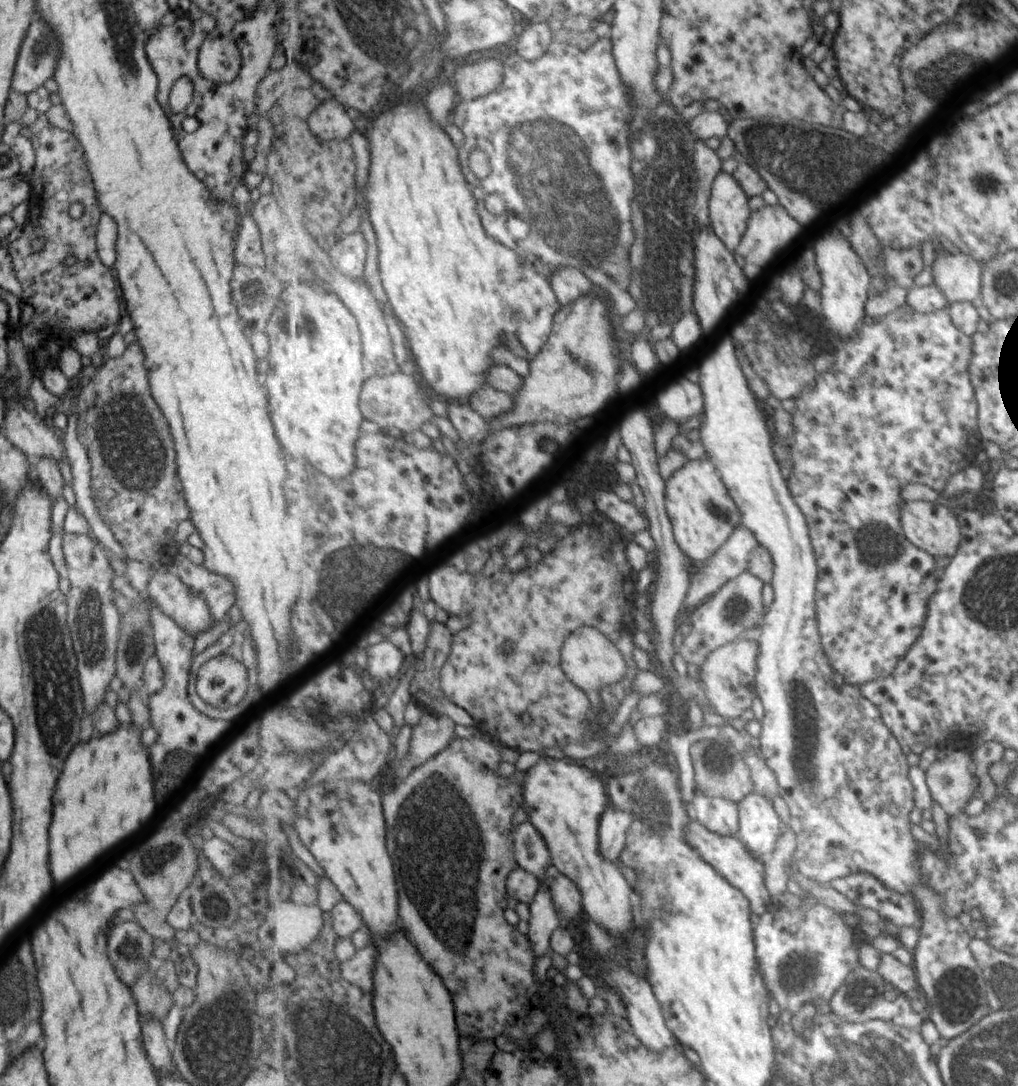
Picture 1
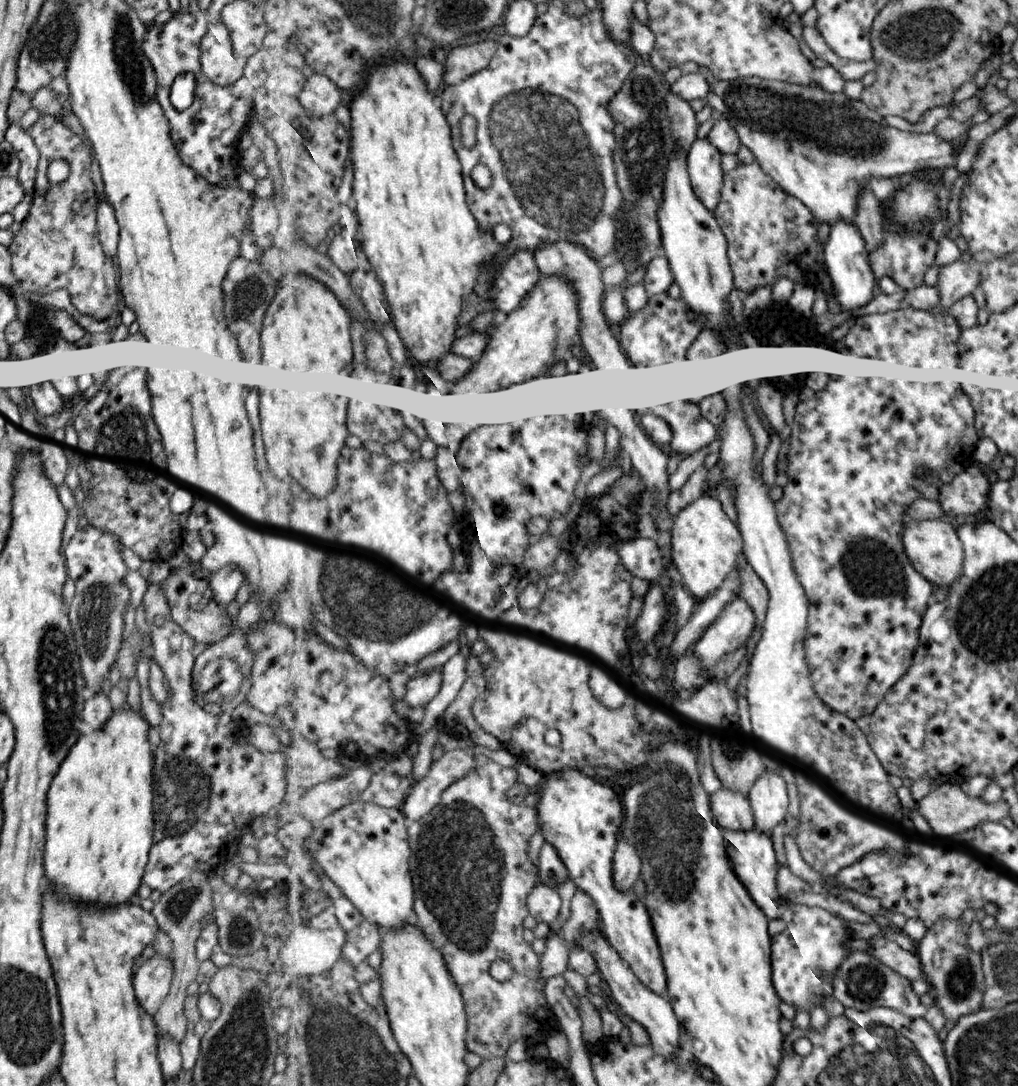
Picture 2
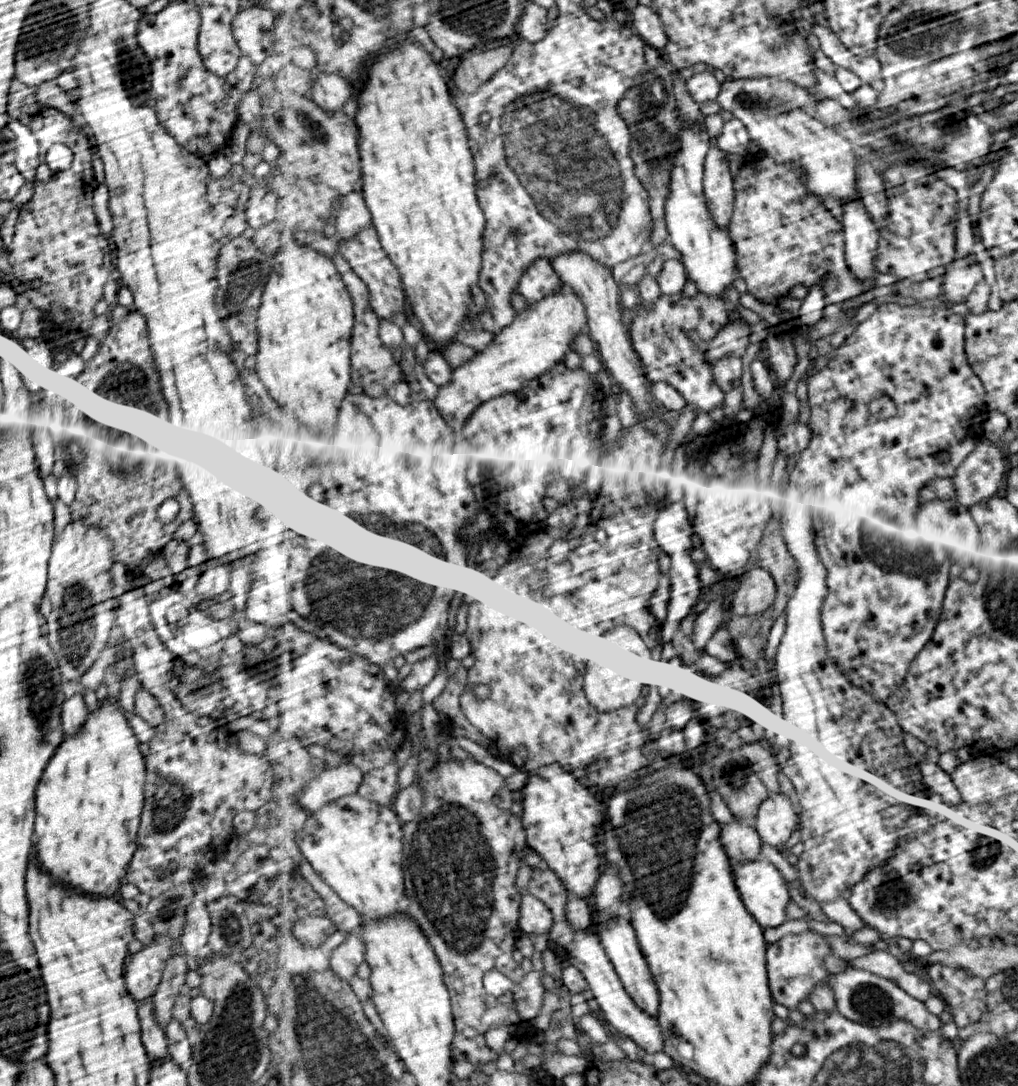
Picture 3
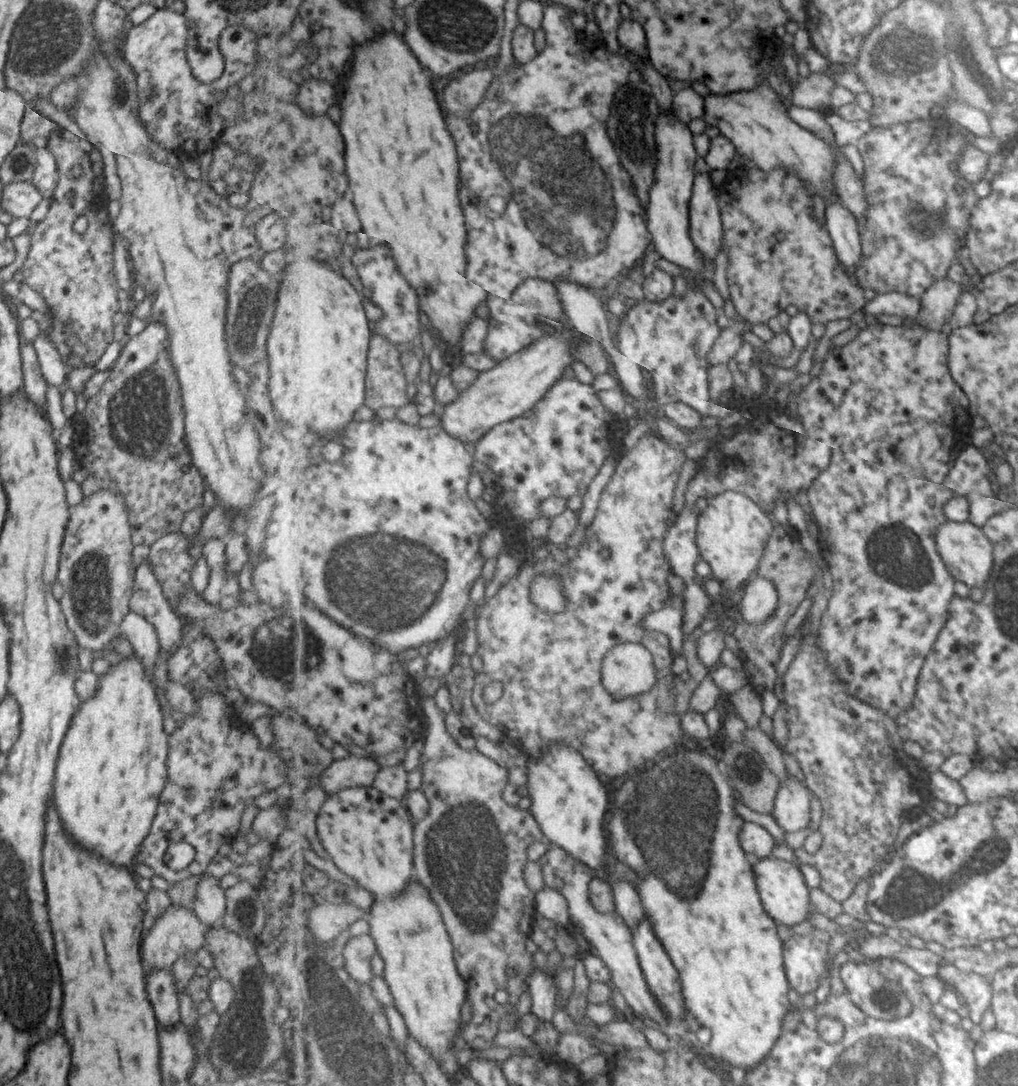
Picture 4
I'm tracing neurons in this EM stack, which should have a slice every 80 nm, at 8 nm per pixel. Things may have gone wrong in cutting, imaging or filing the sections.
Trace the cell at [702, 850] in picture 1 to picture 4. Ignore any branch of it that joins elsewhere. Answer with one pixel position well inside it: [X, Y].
[783, 886]

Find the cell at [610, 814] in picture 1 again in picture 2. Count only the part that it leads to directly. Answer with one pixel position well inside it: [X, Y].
[627, 869]

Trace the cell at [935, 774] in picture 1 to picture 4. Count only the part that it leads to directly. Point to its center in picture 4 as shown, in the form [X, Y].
[977, 785]

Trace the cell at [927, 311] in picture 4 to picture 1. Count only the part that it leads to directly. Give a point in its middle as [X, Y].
[959, 279]

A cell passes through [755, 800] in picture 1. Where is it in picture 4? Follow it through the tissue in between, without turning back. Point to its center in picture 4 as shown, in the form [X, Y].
[793, 810]

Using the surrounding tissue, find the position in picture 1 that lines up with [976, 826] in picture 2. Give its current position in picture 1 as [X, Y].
[989, 799]

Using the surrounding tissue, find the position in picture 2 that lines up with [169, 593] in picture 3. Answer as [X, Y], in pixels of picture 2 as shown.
[186, 580]

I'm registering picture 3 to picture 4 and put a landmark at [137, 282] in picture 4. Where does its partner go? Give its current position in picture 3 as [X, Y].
[123, 267]

